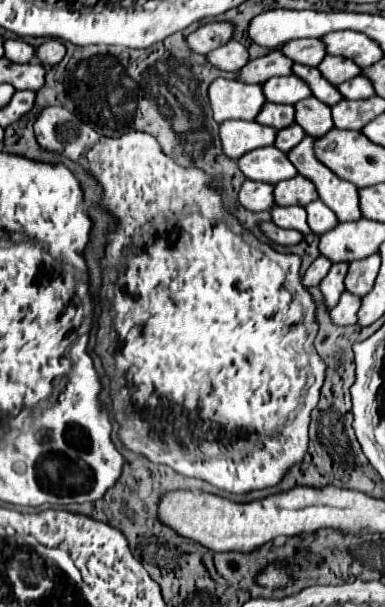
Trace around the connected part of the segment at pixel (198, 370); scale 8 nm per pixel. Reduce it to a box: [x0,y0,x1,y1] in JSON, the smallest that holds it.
[34,106,324,494]

